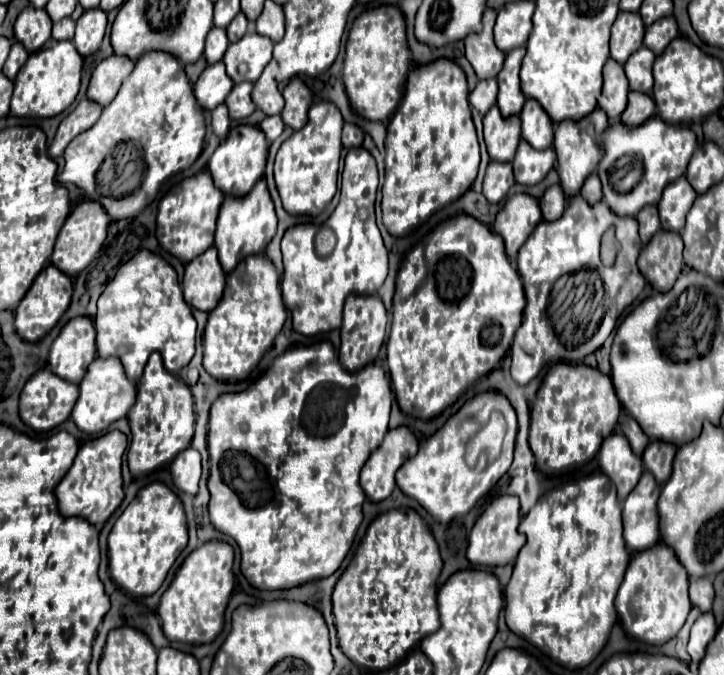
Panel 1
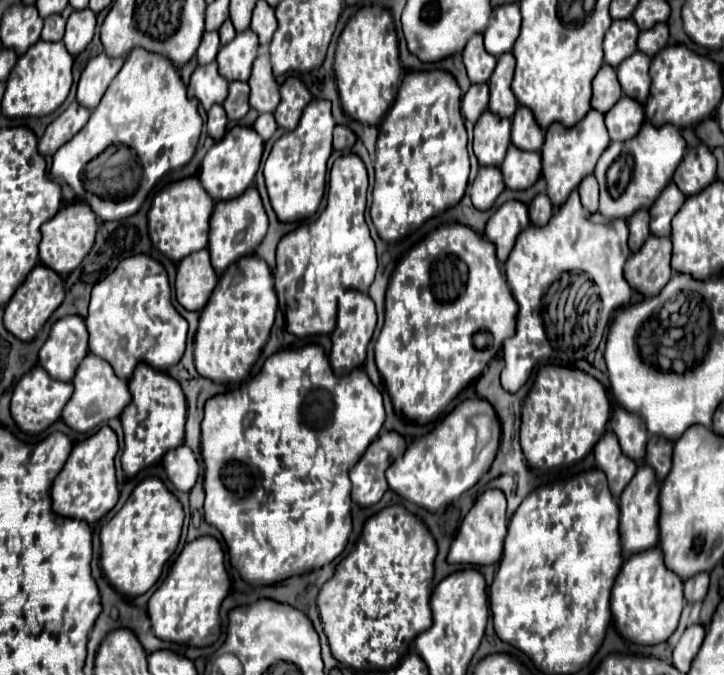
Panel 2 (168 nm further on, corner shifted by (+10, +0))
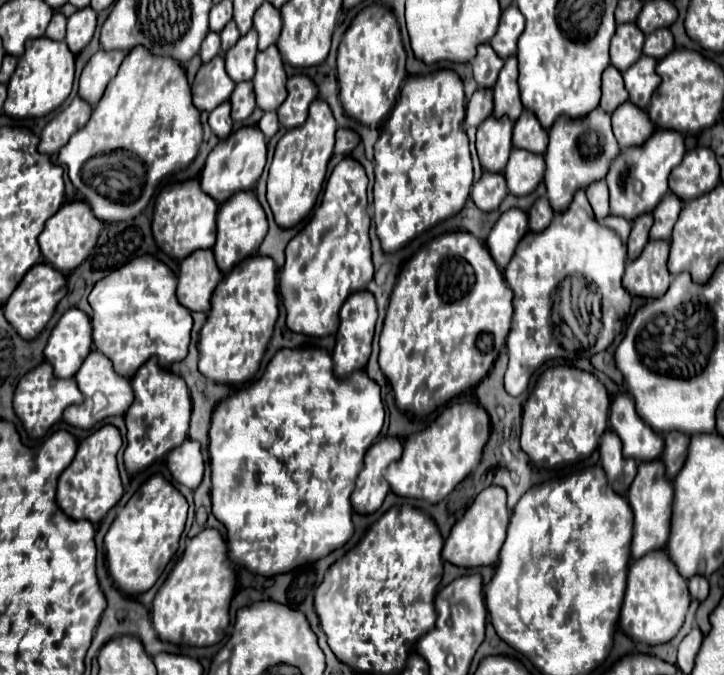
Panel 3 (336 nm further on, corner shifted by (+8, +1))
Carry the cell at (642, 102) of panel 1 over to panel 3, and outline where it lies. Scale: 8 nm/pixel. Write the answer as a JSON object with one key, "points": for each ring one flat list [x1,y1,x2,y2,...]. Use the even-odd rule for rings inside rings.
{"points":[[624,102,612,114,612,130,622,148,628,146,642,146,654,132,654,124,650,122,648,114,634,106,632,102]]}

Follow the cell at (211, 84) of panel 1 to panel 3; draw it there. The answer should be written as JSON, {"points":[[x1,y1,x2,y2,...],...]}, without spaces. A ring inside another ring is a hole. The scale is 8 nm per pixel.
{"points":[[216,56,212,62,202,64,198,70,194,84,192,84,192,96,194,96,194,106,198,110,214,110,222,102,226,102,234,90,232,78,228,78,224,70,224,58]]}

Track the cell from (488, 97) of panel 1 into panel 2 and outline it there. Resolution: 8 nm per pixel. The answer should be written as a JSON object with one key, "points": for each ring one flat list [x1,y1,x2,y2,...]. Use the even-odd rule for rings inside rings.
{"points":[[470,85,468,93,462,97,462,115,476,123,476,119,488,109,488,85]]}

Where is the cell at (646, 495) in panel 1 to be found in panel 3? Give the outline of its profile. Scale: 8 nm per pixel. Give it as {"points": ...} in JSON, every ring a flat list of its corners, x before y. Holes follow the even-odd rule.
{"points":[[652,460,642,462,638,466,638,474,628,490,628,500,634,514,633,538,630,547,633,561,642,558,644,554,652,550,662,550,668,542,668,530,670,530,670,518,672,518,672,482,664,478,664,462]]}

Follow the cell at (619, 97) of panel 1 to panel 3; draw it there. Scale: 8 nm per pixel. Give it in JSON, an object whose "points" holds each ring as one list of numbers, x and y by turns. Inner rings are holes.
{"points":[[608,66,604,70,604,74,602,74,602,100,600,100,600,108,604,112,612,114,626,100,628,100,628,92,624,88,620,70,616,70,614,66]]}

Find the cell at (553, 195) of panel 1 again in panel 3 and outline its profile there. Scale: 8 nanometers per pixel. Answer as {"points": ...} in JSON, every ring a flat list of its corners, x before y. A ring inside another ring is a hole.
{"points":[[538,198,538,200,534,202,534,206,528,210,530,230,532,230,532,232,542,232,542,230,550,224,552,216,554,216,554,212,552,212,548,200,546,200,546,198]]}

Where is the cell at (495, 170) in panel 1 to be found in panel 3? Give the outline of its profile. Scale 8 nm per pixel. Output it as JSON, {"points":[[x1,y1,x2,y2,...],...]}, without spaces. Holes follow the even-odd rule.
{"points":[[484,172,482,178,472,186,472,200,474,204,484,210,484,212,492,212,500,206,500,202,506,198,508,188,506,188,506,180,502,174,492,174,492,172]]}

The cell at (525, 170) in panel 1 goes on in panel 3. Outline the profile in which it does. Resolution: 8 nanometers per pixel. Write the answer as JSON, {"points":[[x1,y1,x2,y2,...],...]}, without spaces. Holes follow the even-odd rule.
{"points":[[514,148,504,170,508,190,514,196,526,196,536,190,544,176,544,158,528,150]]}

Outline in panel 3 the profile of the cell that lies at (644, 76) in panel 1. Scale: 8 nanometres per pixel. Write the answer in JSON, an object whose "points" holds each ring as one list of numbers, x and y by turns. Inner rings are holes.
{"points":[[642,56,622,76,624,76,626,90,630,94,630,102,646,110,654,90,660,84,660,76,656,74,656,60,650,56]]}

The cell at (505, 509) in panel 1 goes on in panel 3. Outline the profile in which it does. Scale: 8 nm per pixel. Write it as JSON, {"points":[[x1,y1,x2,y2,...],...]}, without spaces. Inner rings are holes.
{"points":[[502,486,484,488,474,498,472,506,464,512,464,516,452,526,450,536,442,548,442,558,462,568,494,566,498,562,498,552,506,540,508,520,510,520,510,514,506,508,506,490]]}

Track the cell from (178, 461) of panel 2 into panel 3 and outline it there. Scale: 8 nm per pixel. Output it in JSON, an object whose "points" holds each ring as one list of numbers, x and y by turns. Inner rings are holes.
{"points":[[184,440,176,450,172,450,168,454,168,470,172,472,176,482,194,490,204,476,204,458,200,452,200,442]]}

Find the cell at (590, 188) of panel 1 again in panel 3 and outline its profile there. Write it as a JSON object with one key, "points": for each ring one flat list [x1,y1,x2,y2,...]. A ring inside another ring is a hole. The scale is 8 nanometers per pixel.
{"points":[[604,180,600,182,594,182,586,188,586,194,588,194,588,200,592,204,592,210,596,214,596,218,606,218,610,214,610,208,608,208,608,186]]}

